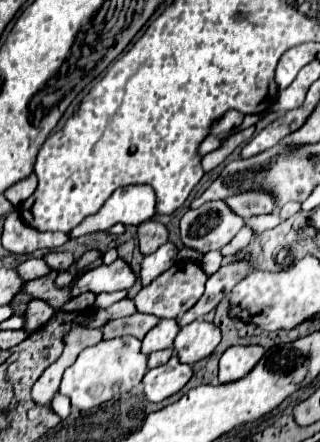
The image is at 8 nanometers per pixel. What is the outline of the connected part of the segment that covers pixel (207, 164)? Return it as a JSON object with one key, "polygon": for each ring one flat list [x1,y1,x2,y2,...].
{"polygon":[[251,126,251,128,247,128,247,130,243,130,243,132,239,132,239,134,233,134,219,150,215,150,215,152,211,152,211,154,207,154,207,156,203,156,203,170,205,172,209,172,209,170,213,170,213,168,217,168,239,144,243,144,243,142,247,142,251,136,253,136,253,132,255,132,255,126]]}

